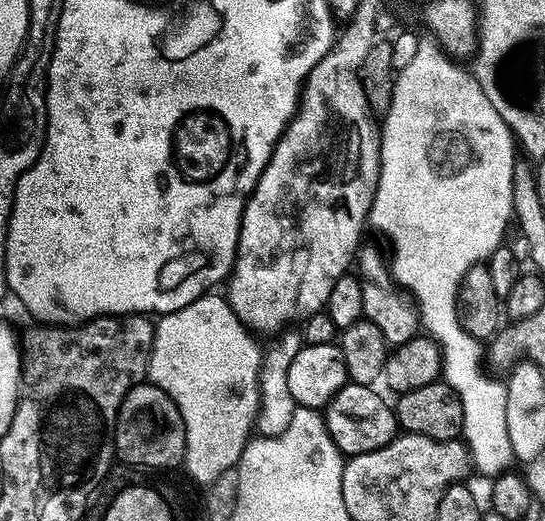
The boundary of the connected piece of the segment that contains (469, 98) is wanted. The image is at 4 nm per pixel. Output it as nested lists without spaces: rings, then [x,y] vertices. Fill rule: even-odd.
[[[433,39],[419,40],[416,55],[408,63],[408,67],[397,70],[394,78],[394,90],[392,91],[392,99],[388,111],[384,115],[381,122],[382,130],[382,166],[380,167],[380,175],[378,176],[378,186],[376,187],[376,195],[374,202],[370,208],[368,218],[371,226],[390,236],[390,241],[394,244],[394,269],[392,268],[393,278],[403,288],[410,287],[415,293],[414,297],[419,307],[420,325],[429,336],[438,342],[442,351],[442,377],[447,385],[450,385],[456,391],[456,395],[460,399],[460,403],[464,407],[464,423],[462,424],[462,437],[470,451],[470,458],[473,466],[483,473],[487,479],[502,476],[511,468],[510,464],[515,464],[516,458],[513,453],[512,442],[508,437],[507,424],[507,404],[508,395],[506,394],[506,385],[500,380],[493,381],[492,378],[482,373],[482,361],[484,365],[484,345],[481,340],[474,338],[464,331],[464,327],[458,322],[458,289],[461,287],[465,273],[471,266],[483,262],[489,258],[491,253],[495,253],[499,245],[503,244],[506,233],[506,224],[511,224],[514,215],[514,204],[512,203],[512,175],[514,174],[514,162],[516,160],[516,138],[510,129],[504,123],[504,119],[500,119],[500,115],[496,111],[496,107],[492,107],[492,103],[488,103],[488,95],[484,95],[484,87],[480,87],[480,83],[474,77],[473,72],[469,68],[461,69],[457,60],[447,57],[445,49]]]

